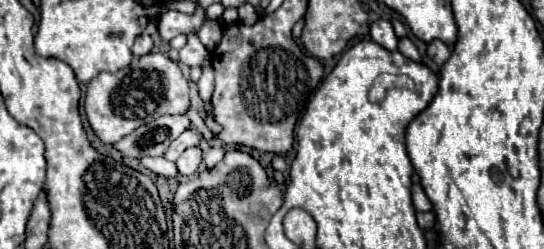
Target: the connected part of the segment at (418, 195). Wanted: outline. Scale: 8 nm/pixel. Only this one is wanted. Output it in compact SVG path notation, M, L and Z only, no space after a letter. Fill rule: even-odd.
M413 185L413 205L417 211L431 211L431 201L427 199L421 185Z

